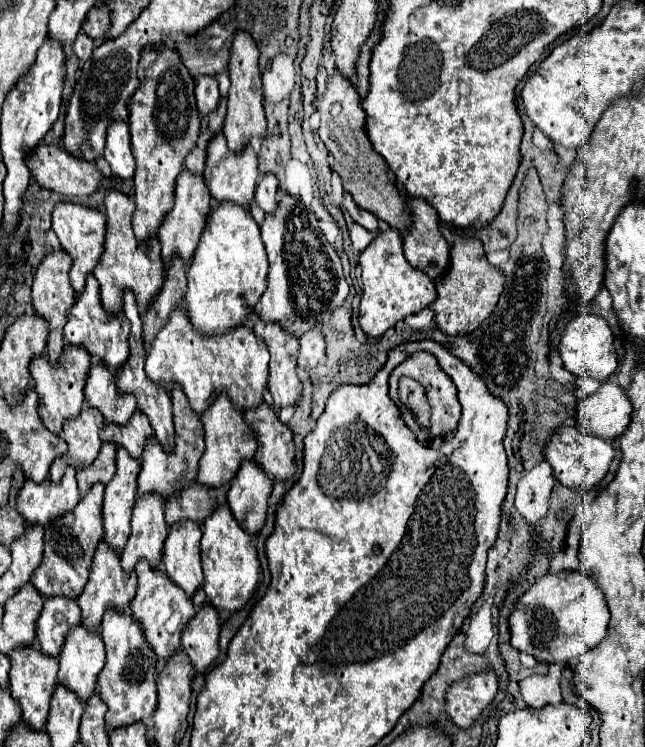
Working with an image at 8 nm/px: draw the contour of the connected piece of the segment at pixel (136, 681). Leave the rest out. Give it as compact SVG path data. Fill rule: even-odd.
M107 612L101 622L101 638L105 644L107 660L103 670L99 672L97 690L109 708L105 716L109 730L131 726L135 722L141 722L143 718L149 718L157 704L155 680L157 680L159 664L157 664L157 656L147 646L139 624L133 620L131 614Z

